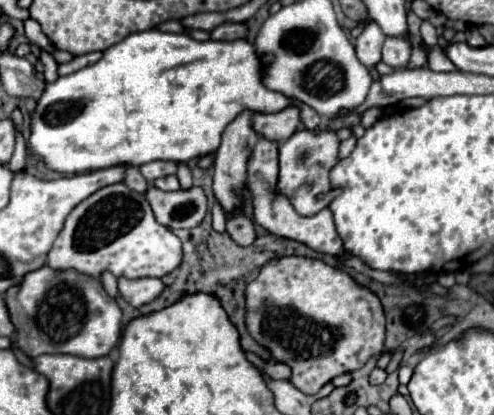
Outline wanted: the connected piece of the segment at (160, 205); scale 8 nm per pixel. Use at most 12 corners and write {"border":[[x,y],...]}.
{"border":[[201,188],[145,198],[157,222],[171,230],[201,224],[207,198]]}

